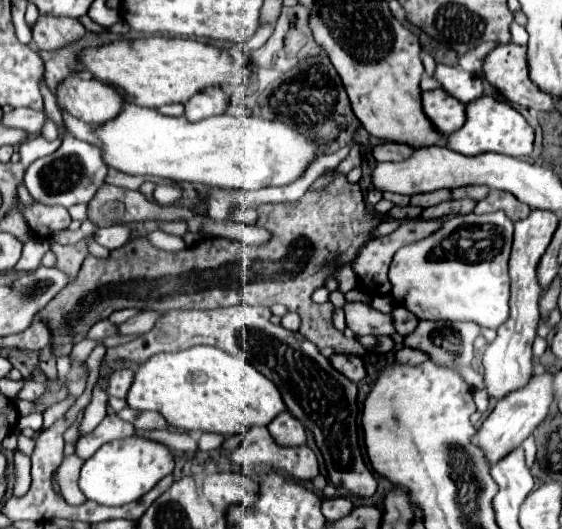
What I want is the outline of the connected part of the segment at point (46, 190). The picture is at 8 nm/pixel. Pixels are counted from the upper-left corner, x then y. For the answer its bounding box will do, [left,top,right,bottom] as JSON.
[24,133,108,205]

